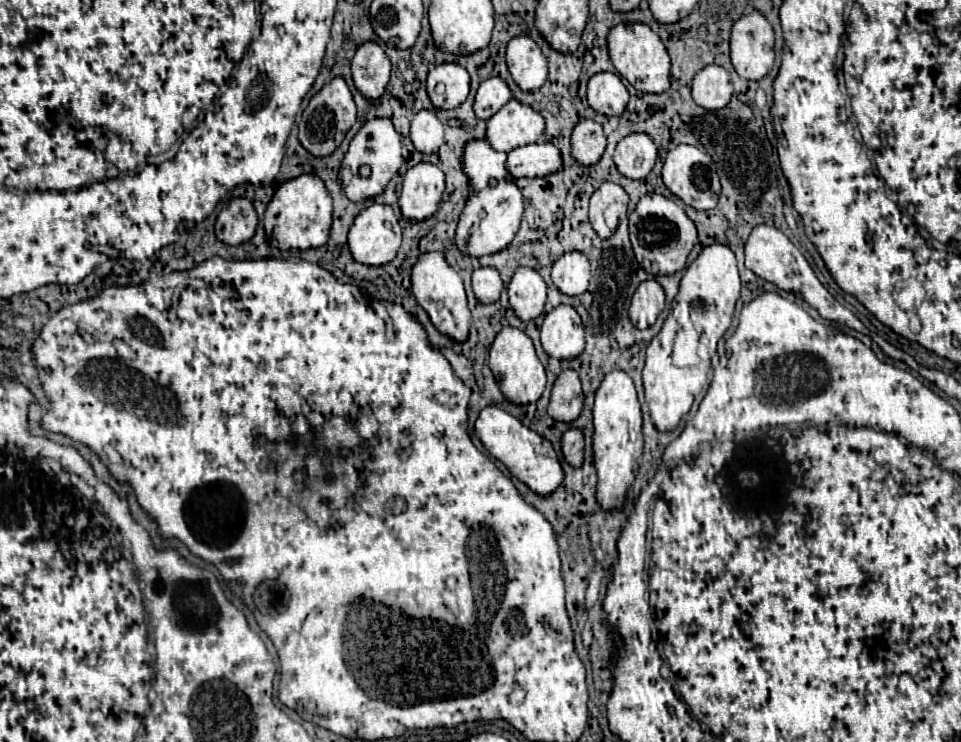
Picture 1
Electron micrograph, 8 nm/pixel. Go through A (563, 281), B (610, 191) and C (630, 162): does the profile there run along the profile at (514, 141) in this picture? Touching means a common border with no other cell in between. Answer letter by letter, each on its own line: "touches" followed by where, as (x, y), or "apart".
A: apart
B: apart
C: apart

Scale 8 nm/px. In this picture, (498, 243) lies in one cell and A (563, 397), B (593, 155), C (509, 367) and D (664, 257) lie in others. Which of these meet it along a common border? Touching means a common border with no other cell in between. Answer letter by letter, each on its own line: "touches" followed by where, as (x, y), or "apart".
A: apart
B: apart
C: apart
D: apart

